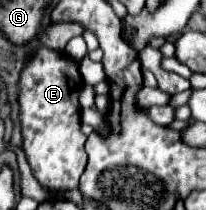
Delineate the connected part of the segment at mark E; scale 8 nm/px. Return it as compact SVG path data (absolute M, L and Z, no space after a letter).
M41 46L31 58L31 62L23 68L19 80L21 132L25 154L39 184L53 190L77 188L87 164L87 136L81 132L81 110L78 101L81 74L77 68L77 62L73 62L67 54Z

